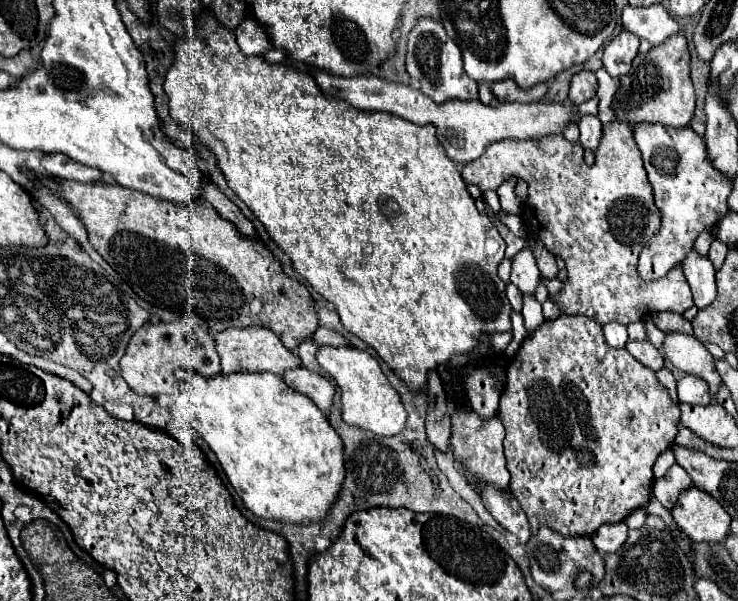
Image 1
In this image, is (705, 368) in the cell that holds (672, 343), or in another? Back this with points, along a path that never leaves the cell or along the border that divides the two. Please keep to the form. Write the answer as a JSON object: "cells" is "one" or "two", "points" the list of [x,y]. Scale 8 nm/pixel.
{"cells":"one","points":[[691,353]]}

